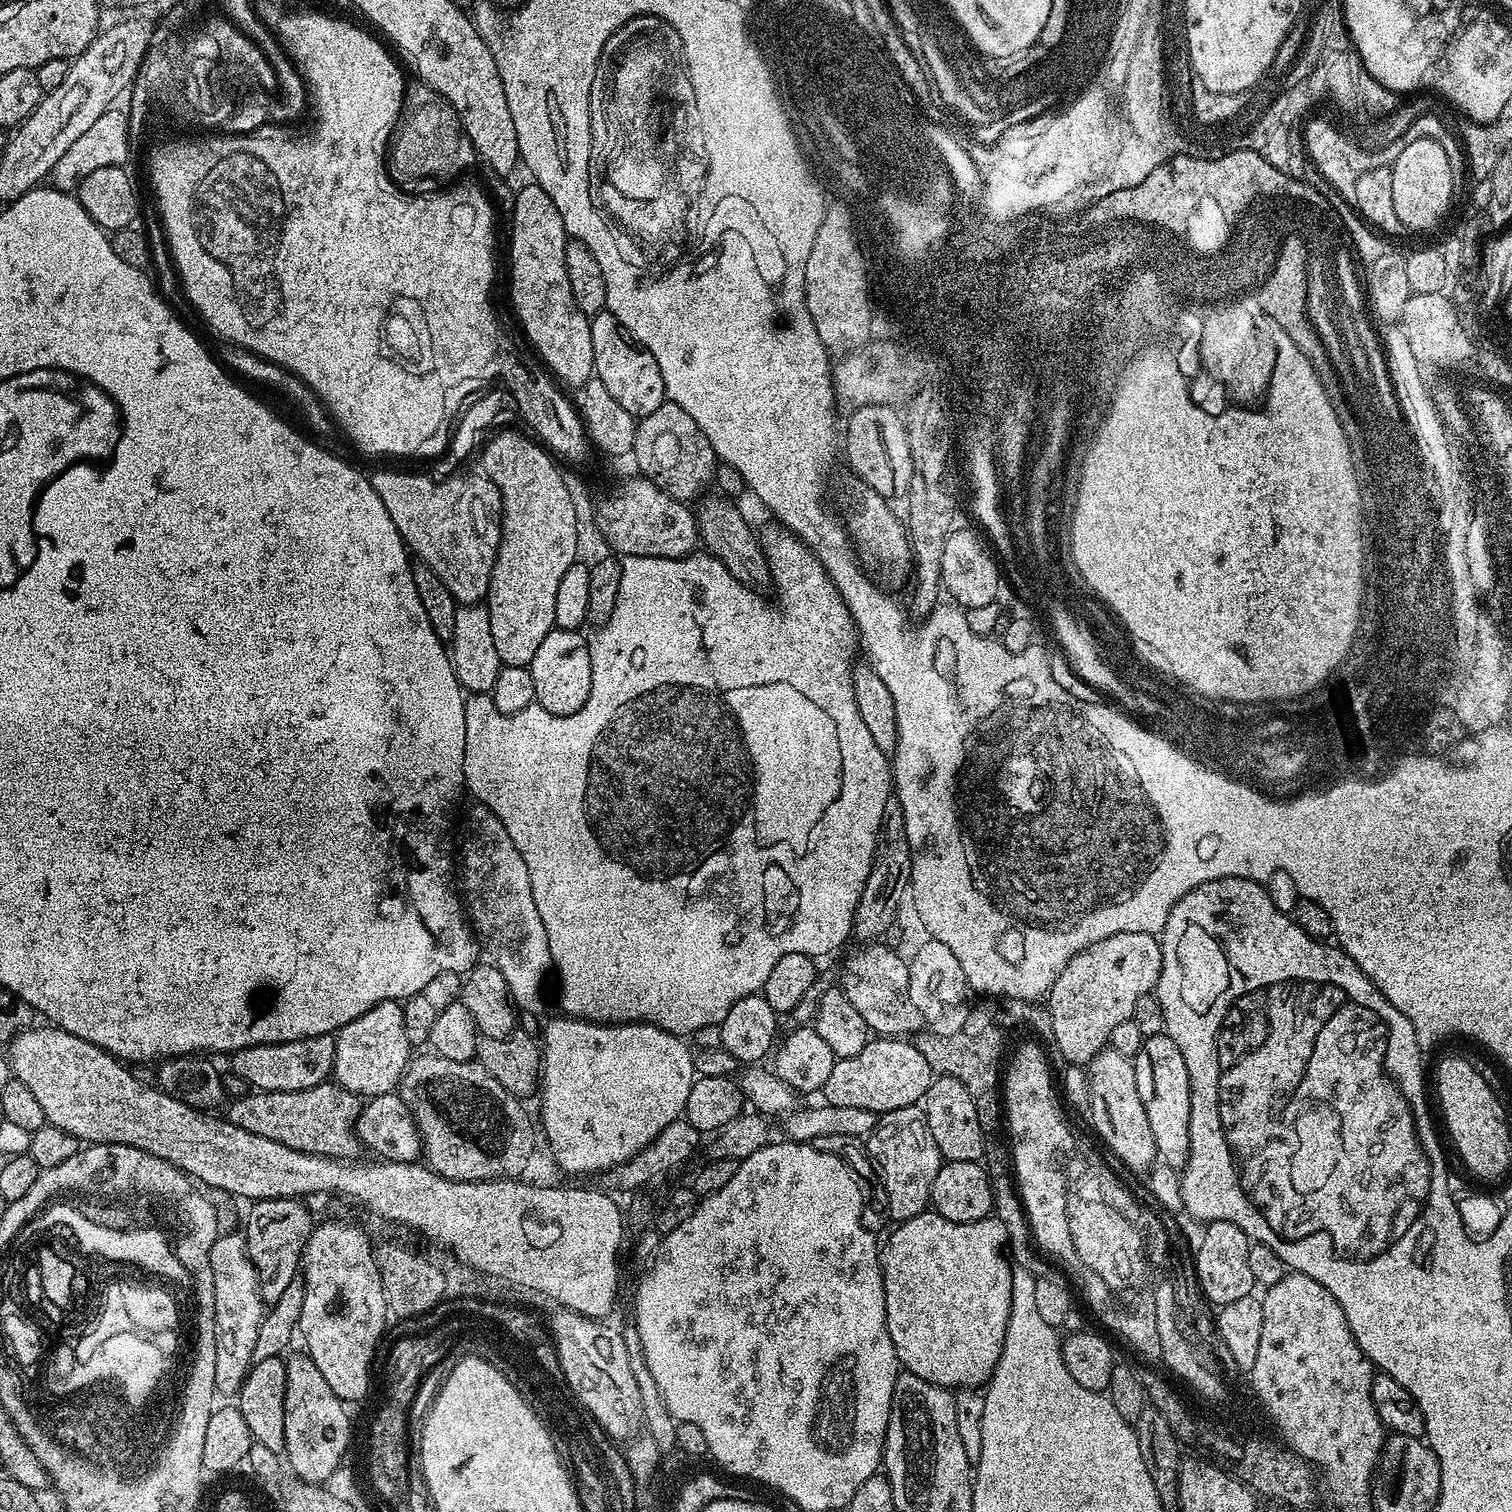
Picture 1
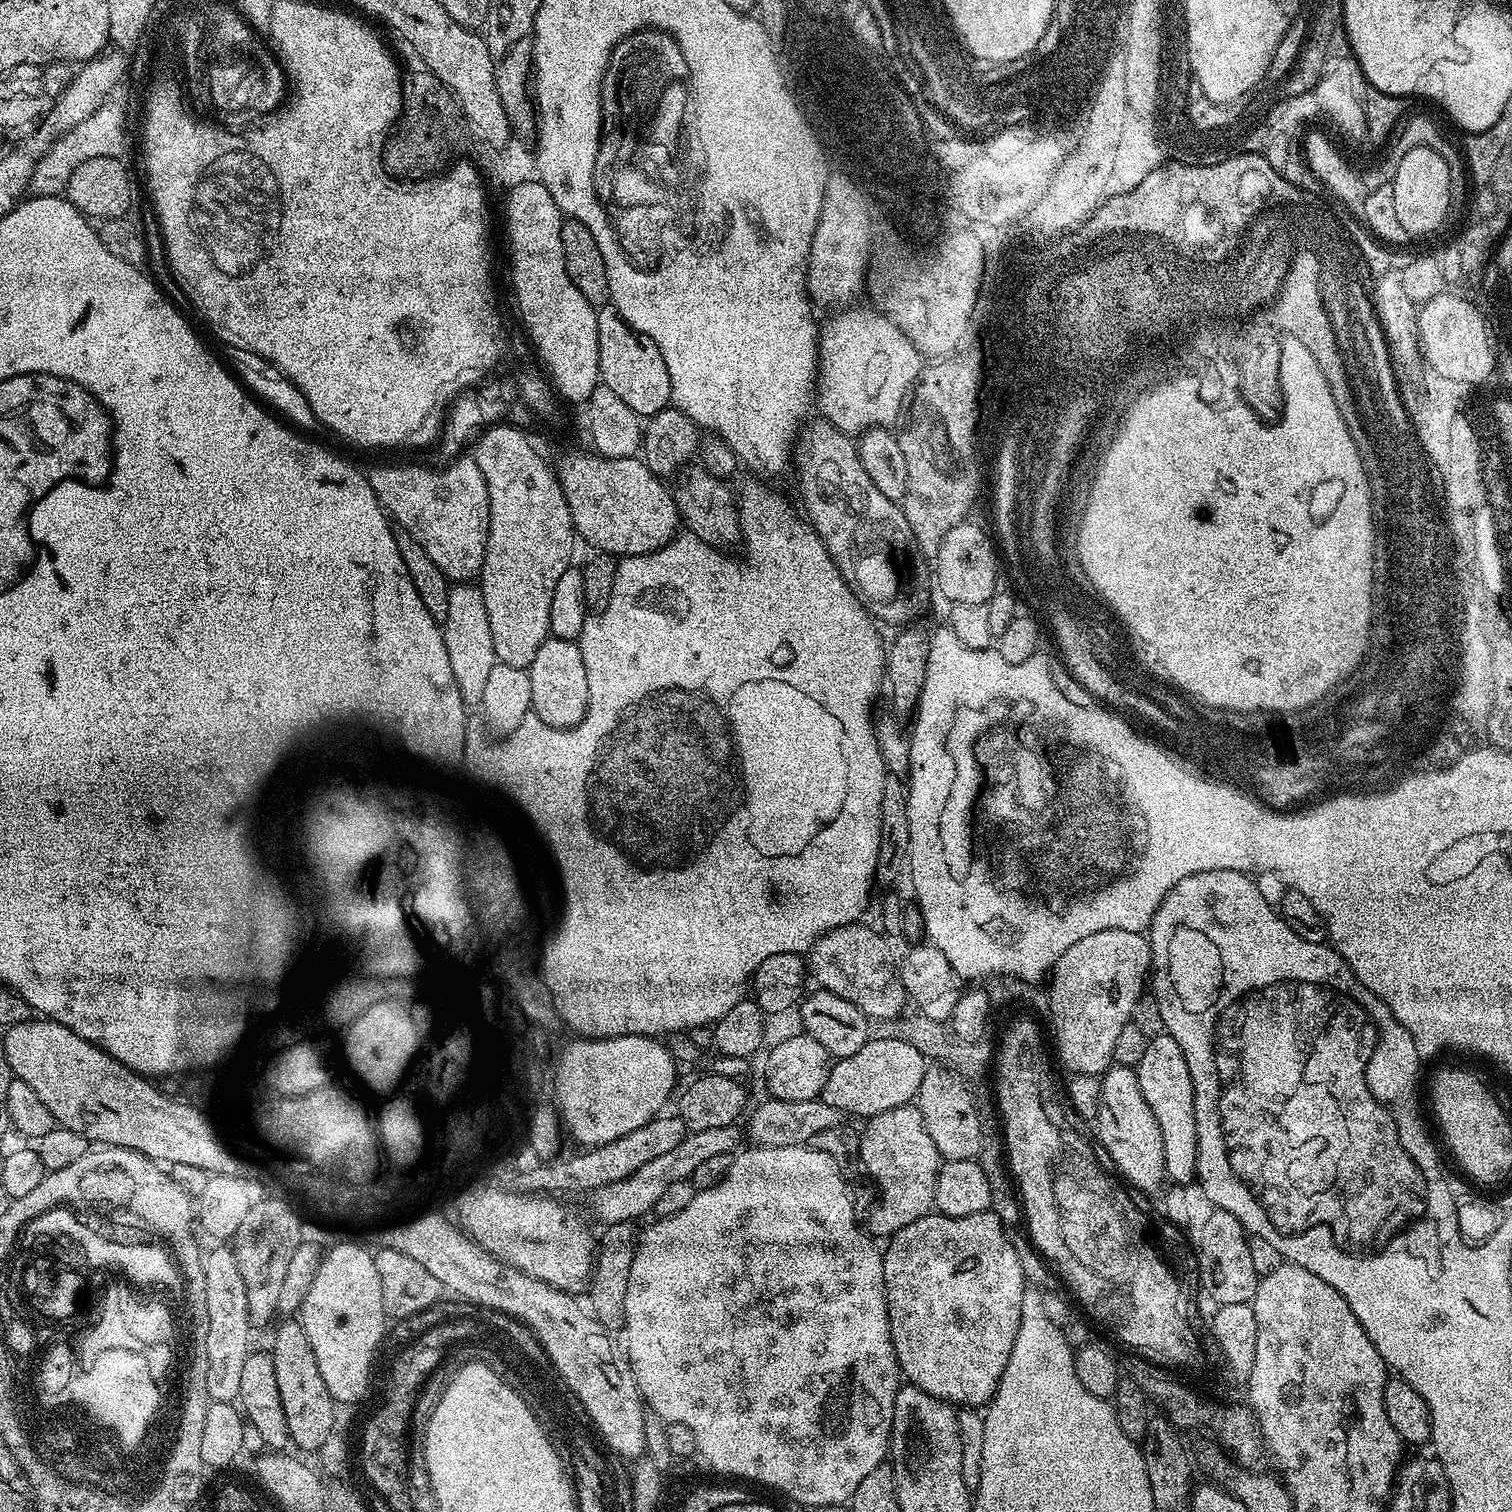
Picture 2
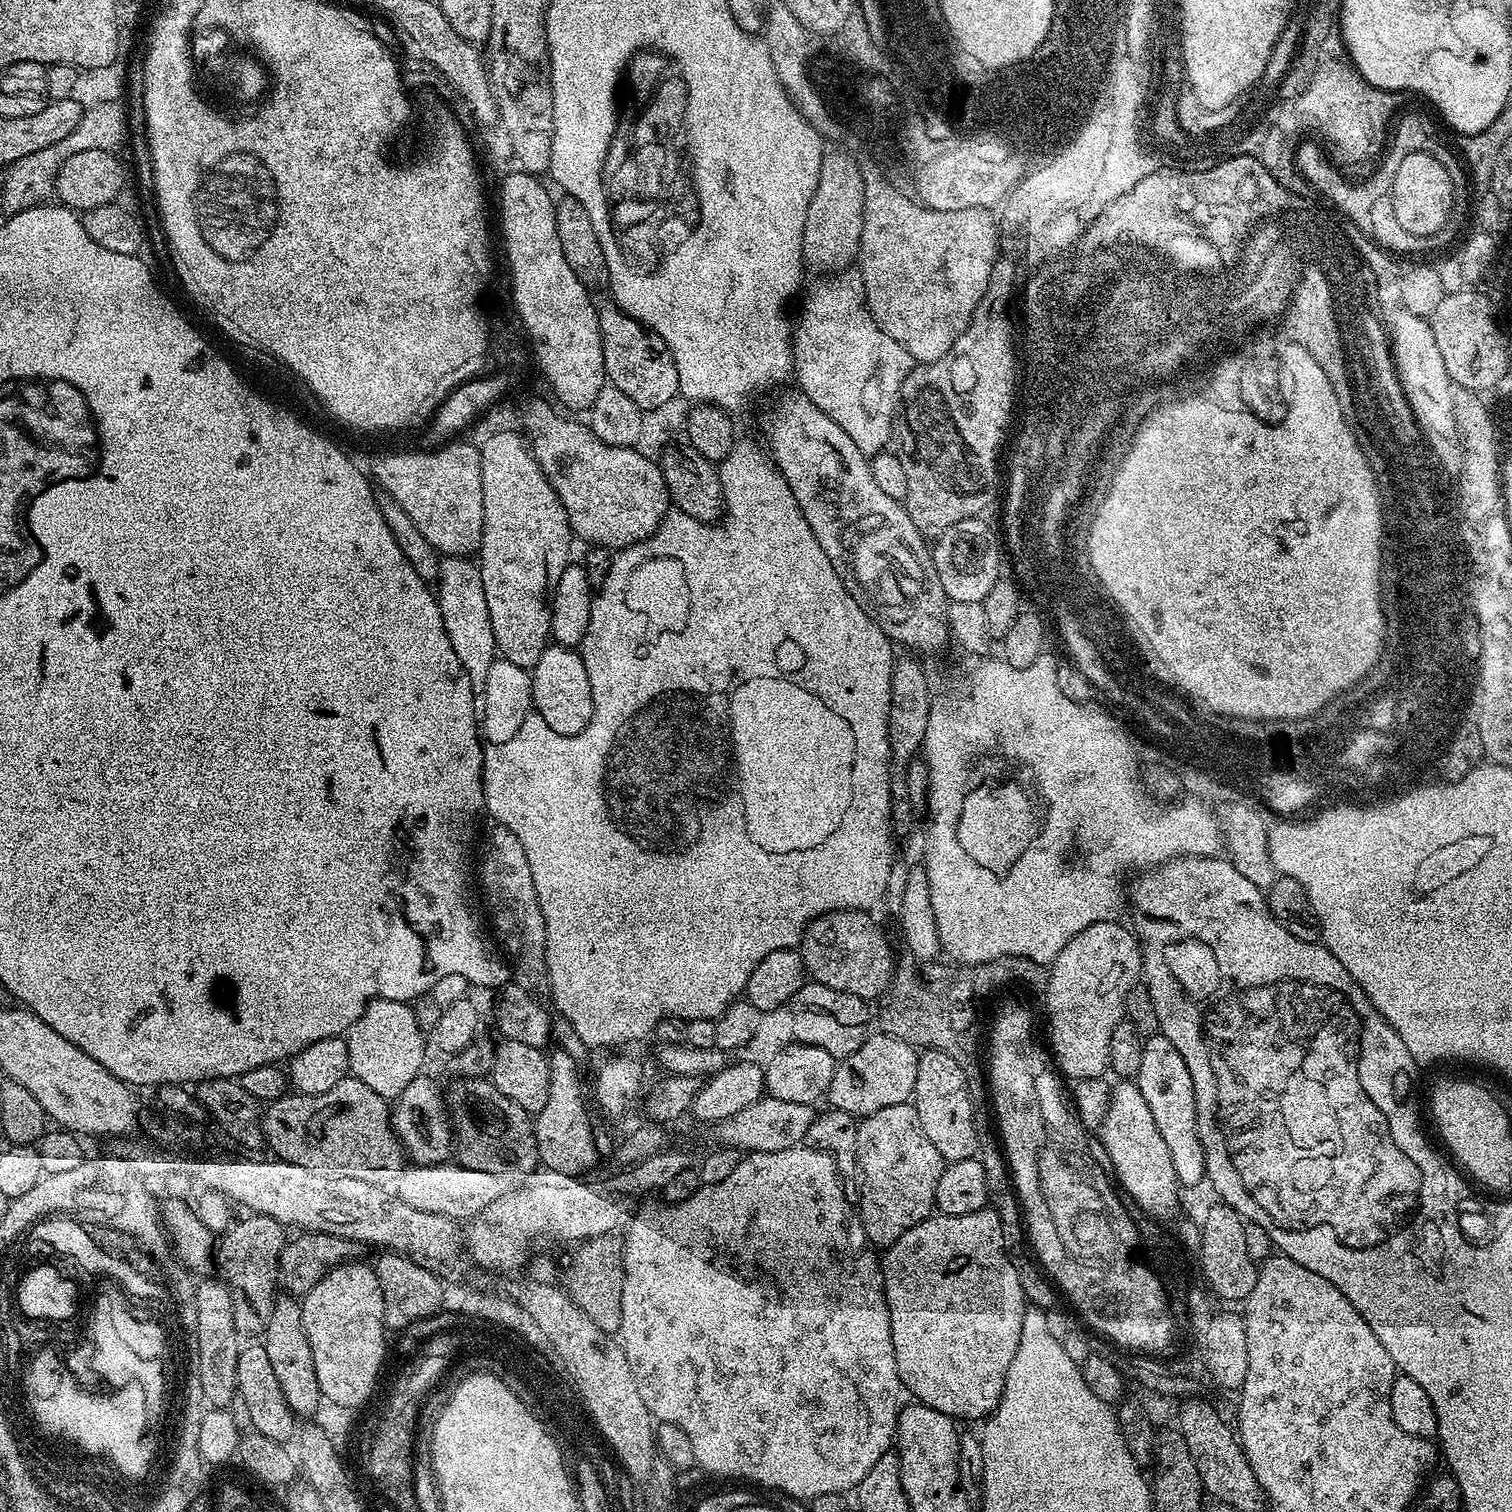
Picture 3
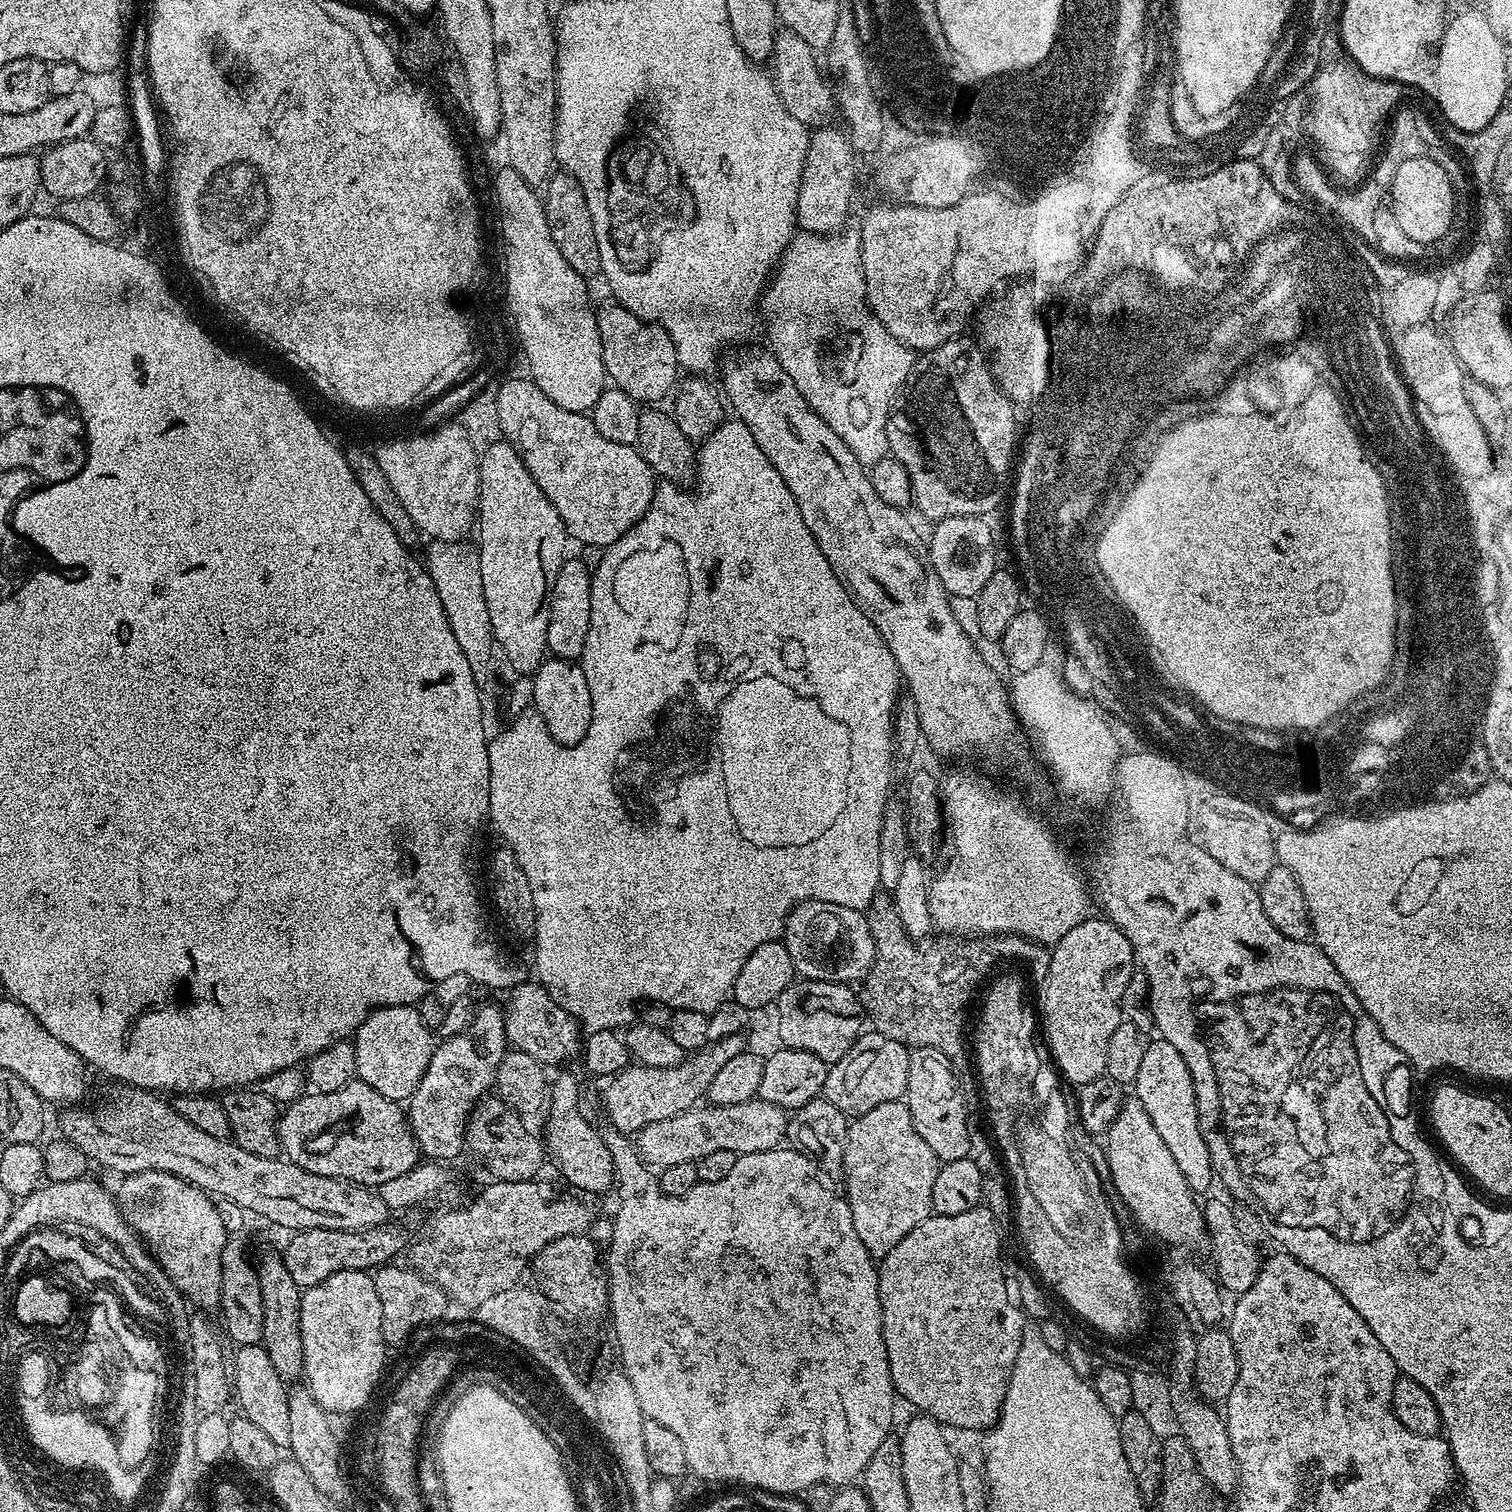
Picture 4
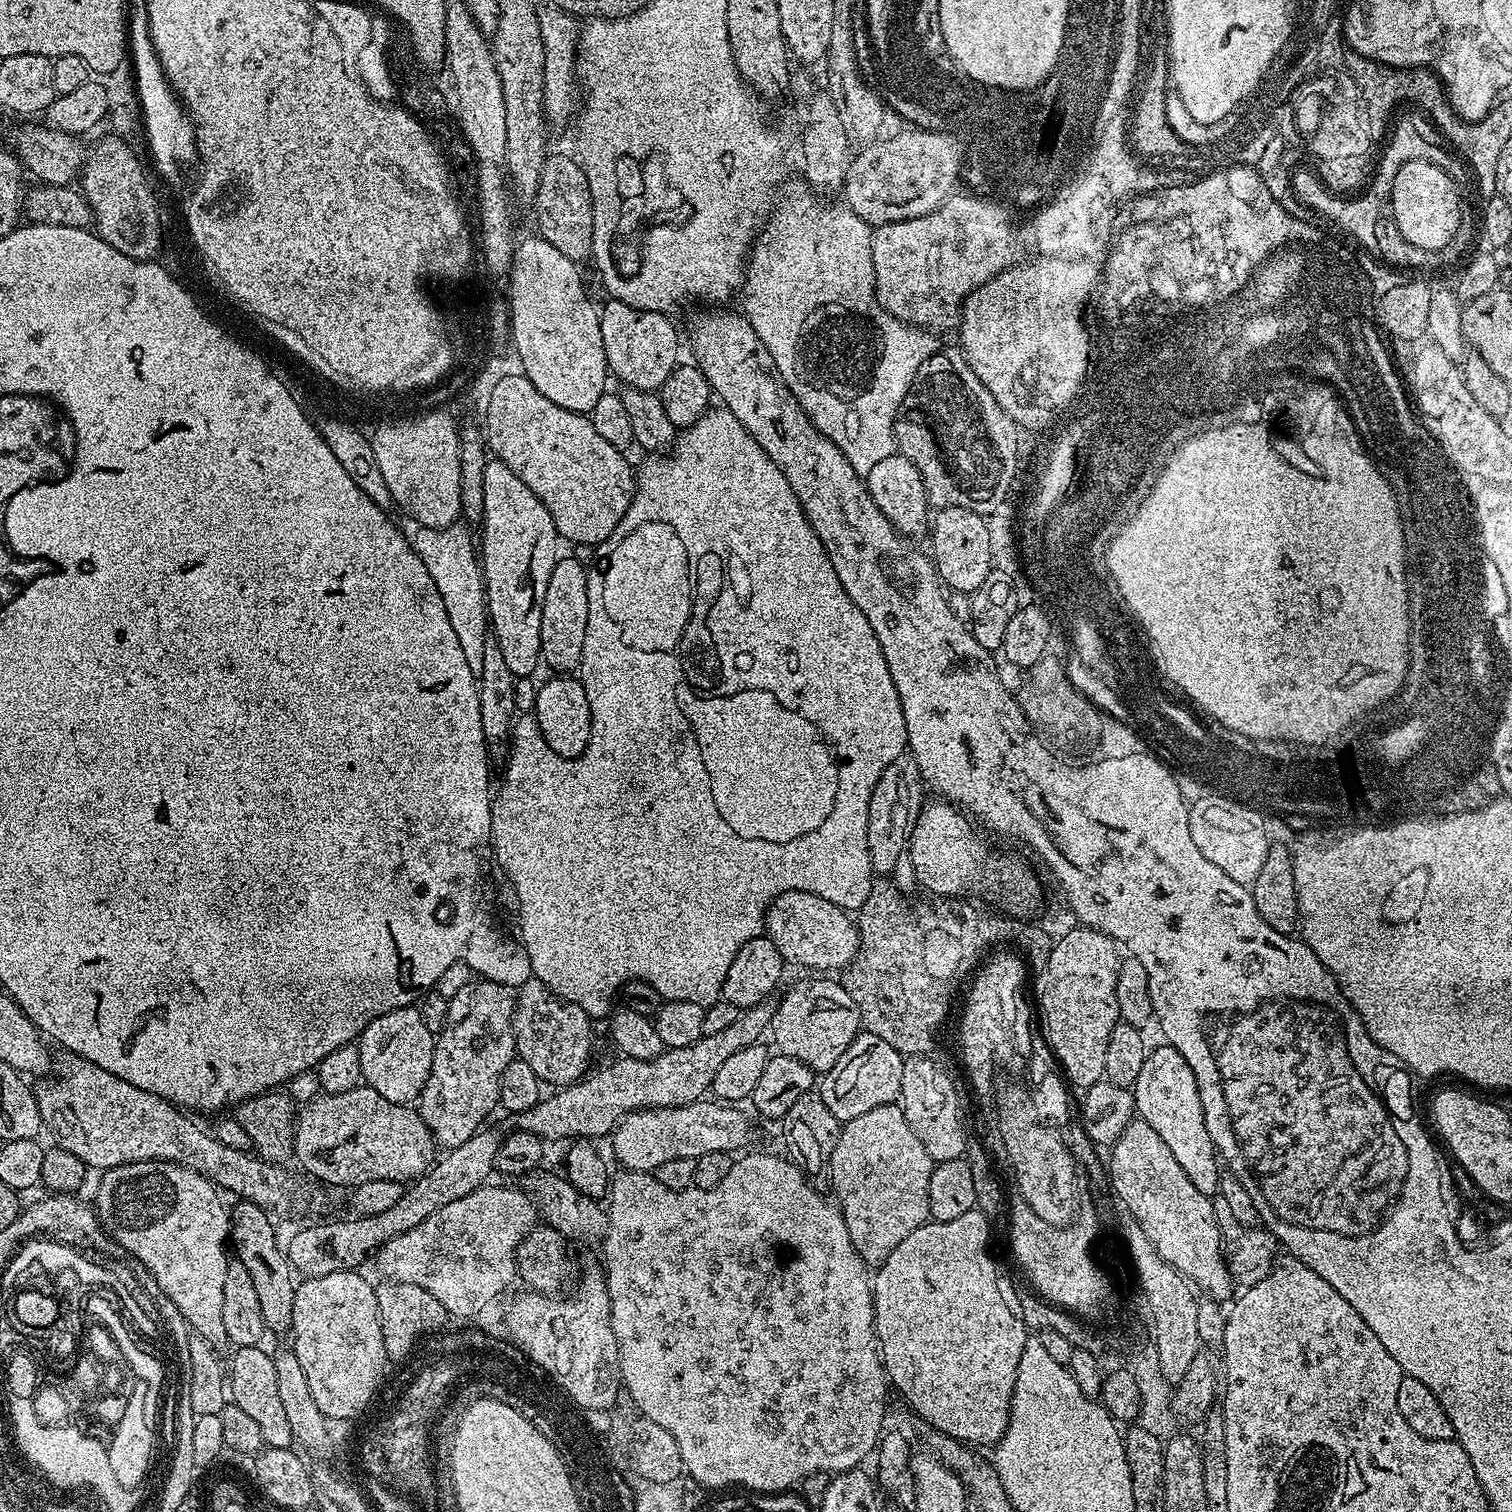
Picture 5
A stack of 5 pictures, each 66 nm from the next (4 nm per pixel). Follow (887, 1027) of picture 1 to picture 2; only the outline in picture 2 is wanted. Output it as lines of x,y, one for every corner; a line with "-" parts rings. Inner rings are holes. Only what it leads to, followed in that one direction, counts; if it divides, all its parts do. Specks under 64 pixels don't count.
864,922
838,926
819,936
812,945
810,972
823,991
838,994
846,998
846,1002
854,1002
854,1006
858,1006
869,1021
895,1021
906,1005
906,993
898,956
896,958
892,953
892,948
886,937
880,935
875,927
867,928

